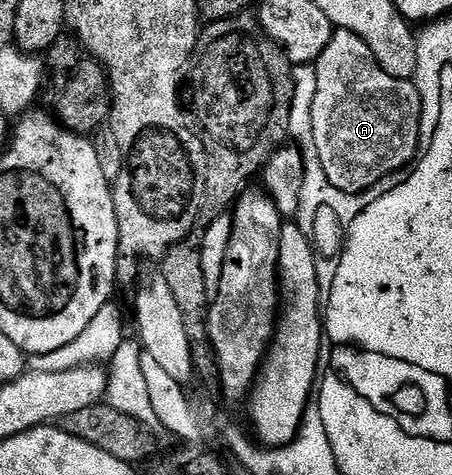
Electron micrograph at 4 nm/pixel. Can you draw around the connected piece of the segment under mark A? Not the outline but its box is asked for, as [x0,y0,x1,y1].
[313,28,426,194]

